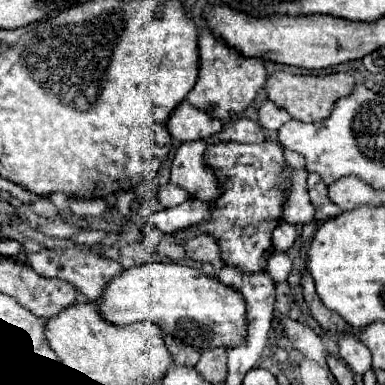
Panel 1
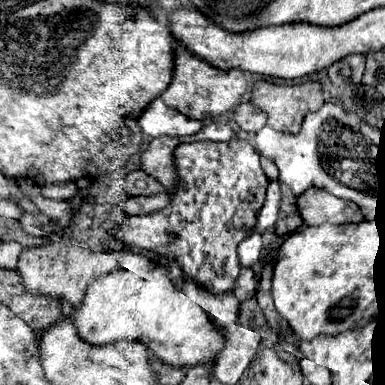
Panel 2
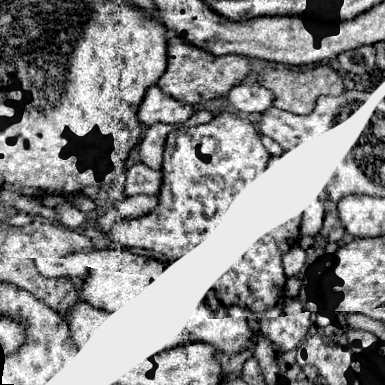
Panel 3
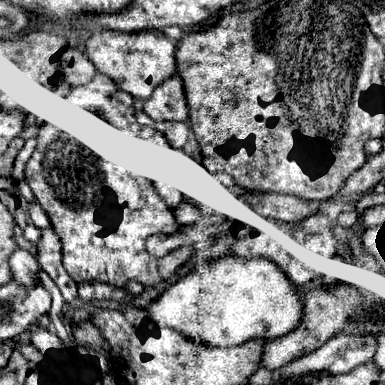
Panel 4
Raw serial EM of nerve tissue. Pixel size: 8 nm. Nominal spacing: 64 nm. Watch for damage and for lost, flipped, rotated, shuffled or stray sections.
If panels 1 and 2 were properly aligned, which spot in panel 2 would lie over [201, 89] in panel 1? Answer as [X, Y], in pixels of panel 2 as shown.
[176, 91]

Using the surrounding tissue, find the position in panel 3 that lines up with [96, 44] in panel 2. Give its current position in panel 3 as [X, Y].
[93, 30]

